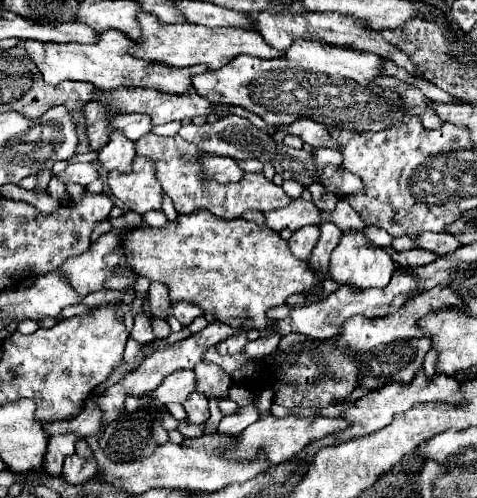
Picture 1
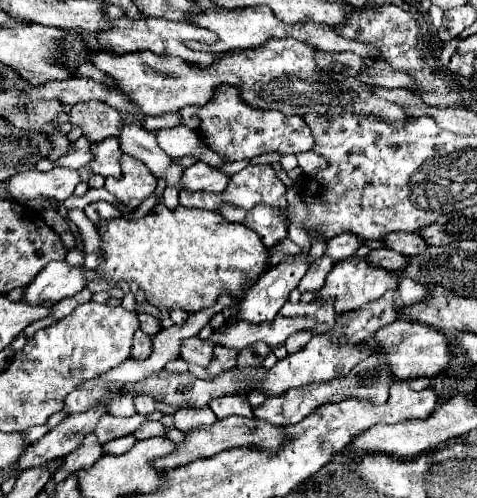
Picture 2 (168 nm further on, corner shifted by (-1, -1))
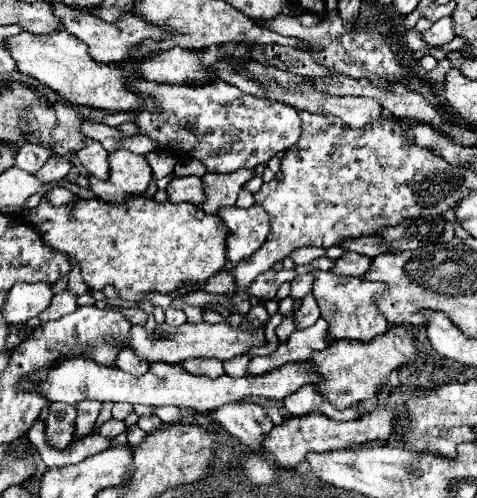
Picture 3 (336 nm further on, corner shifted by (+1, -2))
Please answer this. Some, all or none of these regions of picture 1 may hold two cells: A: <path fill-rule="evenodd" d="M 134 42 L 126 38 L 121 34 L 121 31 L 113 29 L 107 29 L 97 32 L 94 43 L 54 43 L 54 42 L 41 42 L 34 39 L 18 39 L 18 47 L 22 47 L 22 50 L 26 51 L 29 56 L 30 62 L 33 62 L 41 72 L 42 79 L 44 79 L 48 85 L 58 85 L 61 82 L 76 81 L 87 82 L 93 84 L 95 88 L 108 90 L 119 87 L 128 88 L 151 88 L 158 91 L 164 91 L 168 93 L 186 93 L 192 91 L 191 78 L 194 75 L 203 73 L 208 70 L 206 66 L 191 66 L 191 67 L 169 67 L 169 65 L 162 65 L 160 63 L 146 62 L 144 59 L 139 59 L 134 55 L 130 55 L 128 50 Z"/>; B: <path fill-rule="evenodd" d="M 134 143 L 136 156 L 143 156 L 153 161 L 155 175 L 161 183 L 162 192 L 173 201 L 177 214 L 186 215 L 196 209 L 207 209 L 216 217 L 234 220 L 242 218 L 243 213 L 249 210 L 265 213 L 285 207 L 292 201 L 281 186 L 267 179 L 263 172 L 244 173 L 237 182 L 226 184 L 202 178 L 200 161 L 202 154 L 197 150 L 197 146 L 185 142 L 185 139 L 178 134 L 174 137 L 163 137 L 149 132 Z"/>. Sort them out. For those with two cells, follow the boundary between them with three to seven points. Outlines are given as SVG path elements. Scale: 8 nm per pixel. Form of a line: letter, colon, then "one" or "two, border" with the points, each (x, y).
A: one
B: one

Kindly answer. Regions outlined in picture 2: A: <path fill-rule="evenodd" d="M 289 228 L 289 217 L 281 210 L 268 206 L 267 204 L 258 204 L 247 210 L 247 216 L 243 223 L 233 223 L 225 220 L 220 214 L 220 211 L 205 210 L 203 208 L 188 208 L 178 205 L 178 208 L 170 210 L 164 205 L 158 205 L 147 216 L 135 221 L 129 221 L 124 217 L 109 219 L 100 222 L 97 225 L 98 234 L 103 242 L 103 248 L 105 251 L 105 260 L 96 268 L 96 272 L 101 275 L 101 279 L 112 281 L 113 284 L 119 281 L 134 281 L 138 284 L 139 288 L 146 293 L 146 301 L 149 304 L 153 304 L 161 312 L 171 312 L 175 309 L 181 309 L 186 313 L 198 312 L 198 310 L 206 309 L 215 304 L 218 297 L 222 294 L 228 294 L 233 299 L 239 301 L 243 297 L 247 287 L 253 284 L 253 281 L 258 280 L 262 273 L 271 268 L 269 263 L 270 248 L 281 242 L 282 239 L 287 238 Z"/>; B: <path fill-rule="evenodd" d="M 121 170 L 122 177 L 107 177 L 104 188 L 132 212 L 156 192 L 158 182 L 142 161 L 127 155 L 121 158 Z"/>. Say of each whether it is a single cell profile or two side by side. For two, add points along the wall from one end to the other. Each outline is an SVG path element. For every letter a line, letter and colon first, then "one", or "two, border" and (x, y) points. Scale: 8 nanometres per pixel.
A: two, border (243, 222), (259, 237), (268, 249)
B: one

